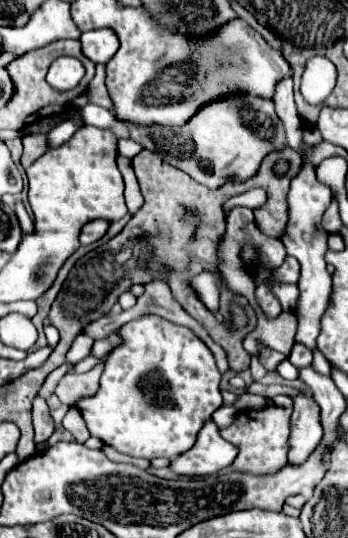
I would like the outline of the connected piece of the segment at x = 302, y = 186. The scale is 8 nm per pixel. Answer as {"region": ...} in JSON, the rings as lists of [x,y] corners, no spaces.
{"region":[[[303,163],[301,173],[291,179],[291,191],[289,191],[289,227],[283,235],[283,243],[287,247],[289,256],[295,257],[301,263],[301,277],[299,277],[299,305],[297,305],[297,317],[299,317],[299,329],[295,341],[307,345],[309,349],[315,349],[315,339],[319,335],[319,321],[327,309],[327,301],[331,295],[331,275],[327,271],[327,265],[323,261],[325,249],[327,249],[328,233],[321,227],[322,216],[325,209],[331,203],[331,191],[317,181],[315,167],[311,163]]]}

